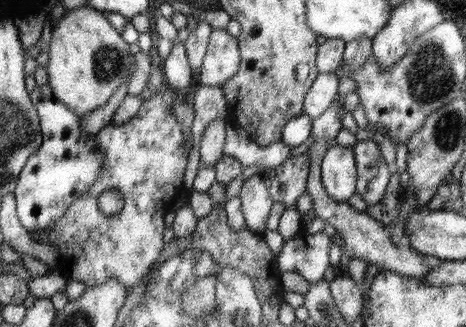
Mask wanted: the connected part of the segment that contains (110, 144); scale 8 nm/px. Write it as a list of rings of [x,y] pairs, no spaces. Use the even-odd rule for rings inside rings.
[[[135,67],[126,73],[127,79],[106,106],[96,108],[96,111],[80,118],[83,130],[96,135],[97,146],[105,151],[105,163],[92,191],[88,190],[72,203],[55,225],[32,230],[39,233],[39,237],[34,237],[34,240],[58,249],[58,264],[67,279],[81,281],[86,288],[117,279],[128,294],[132,293],[134,285],[150,271],[152,263],[163,252],[162,231],[166,225],[162,217],[172,201],[162,199],[178,197],[188,163],[181,125],[170,111],[178,94],[172,88],[152,94],[150,99],[143,101],[138,114],[130,122],[111,124],[113,114],[128,94],[127,84],[134,71]],[[107,189],[120,191],[124,198],[124,208],[117,214],[106,215],[98,208],[100,193]]]

